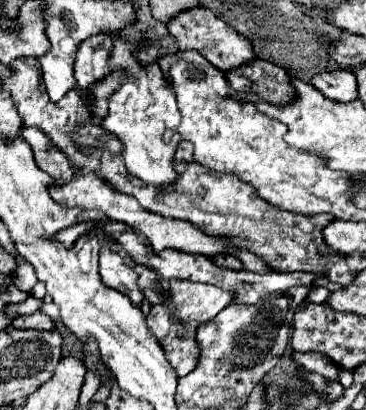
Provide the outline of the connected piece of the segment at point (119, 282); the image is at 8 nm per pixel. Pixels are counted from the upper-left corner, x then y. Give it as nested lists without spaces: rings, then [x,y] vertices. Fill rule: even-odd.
[[[103,247],[99,253],[99,275],[105,285],[121,291],[131,299],[133,305],[141,305],[143,293],[137,287],[137,273],[129,269],[119,253],[113,253],[109,247]]]

